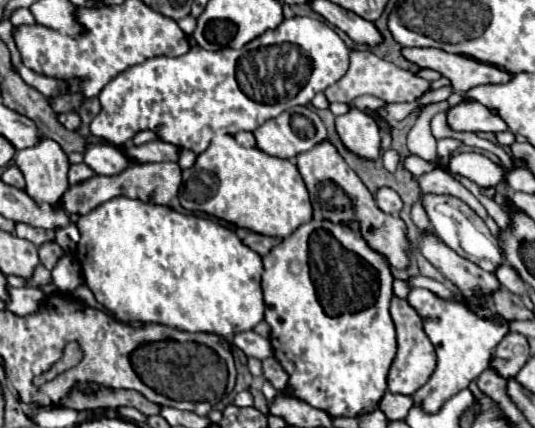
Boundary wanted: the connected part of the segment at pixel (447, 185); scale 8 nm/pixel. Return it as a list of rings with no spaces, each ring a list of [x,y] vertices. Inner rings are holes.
[[[432,169],[430,173],[424,173],[422,177],[416,177],[420,193],[434,193],[434,195],[452,195],[462,199],[466,205],[470,205],[482,219],[488,217],[484,205],[462,185],[458,183],[454,177],[450,177],[444,169]]]

